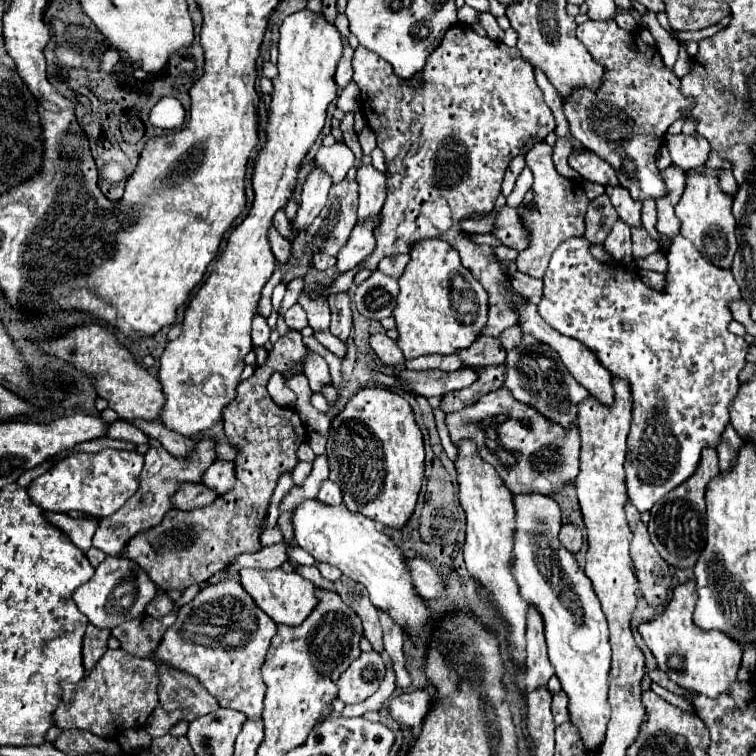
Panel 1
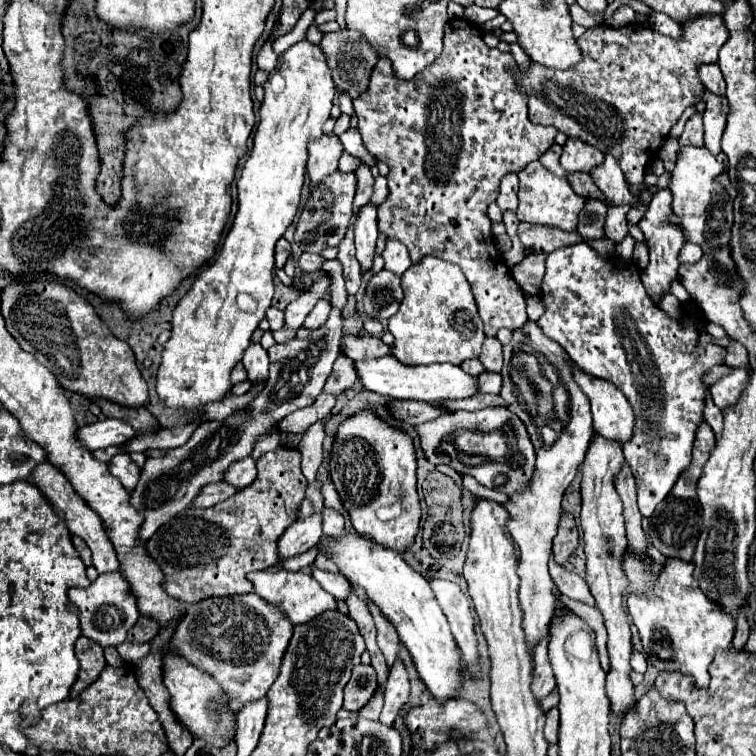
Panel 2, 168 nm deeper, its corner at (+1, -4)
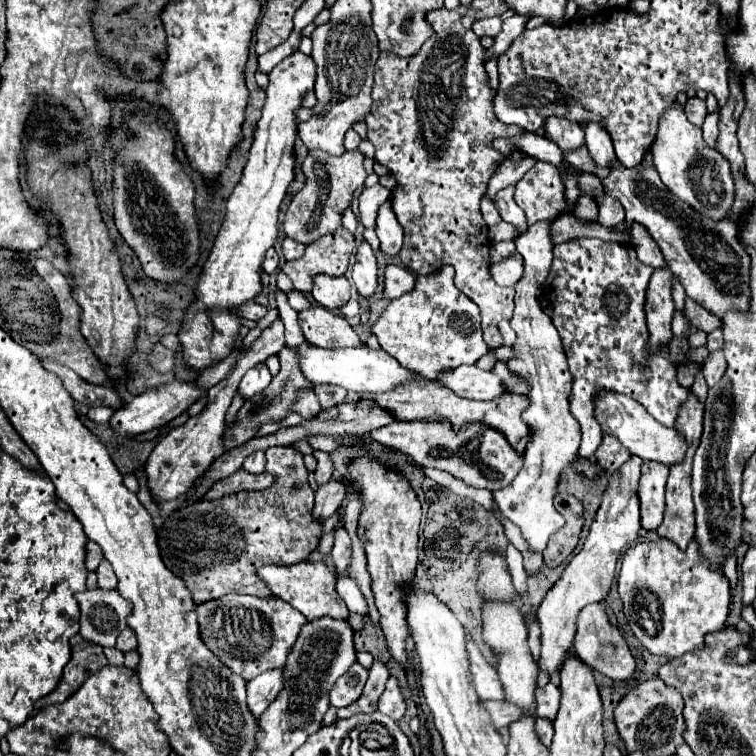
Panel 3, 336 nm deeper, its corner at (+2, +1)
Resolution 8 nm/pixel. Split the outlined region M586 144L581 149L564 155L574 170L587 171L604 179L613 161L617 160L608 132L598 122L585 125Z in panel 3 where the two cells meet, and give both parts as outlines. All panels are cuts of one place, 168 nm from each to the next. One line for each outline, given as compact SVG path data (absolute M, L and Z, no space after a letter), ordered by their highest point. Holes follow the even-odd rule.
M598 122L585 125L585 141L589 155L596 167L609 170L610 164L617 160L612 140L608 132Z
M587 146L576 149L572 153L565 154L564 158L574 170L587 171L600 177L600 179L604 179L608 174L607 169L596 167L595 161L589 155Z

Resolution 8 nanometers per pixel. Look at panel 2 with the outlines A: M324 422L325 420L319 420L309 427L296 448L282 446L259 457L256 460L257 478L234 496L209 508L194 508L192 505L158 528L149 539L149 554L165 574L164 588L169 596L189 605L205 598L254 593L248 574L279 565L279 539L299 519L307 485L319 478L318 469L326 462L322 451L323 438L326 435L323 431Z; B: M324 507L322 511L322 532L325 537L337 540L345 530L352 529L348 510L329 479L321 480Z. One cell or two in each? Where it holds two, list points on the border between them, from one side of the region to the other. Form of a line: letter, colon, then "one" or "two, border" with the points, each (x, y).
A: two, border (296, 447), (301, 455), (301, 473), (307, 483)
B: two, border (324, 507), (336, 509), (342, 515), (343, 527), (345, 529)

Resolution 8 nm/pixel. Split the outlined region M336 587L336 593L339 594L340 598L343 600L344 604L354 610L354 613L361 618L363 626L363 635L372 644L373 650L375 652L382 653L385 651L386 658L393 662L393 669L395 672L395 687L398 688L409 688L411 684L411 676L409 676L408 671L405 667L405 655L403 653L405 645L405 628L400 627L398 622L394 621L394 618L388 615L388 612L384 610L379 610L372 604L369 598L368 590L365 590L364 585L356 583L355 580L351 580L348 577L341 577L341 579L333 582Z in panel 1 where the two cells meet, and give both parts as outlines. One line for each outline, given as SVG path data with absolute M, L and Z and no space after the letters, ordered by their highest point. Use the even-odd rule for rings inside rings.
M343 576L333 584L344 604L352 608L354 613L361 618L363 635L370 641L373 650L382 653L384 645L383 631L379 622L379 609L370 601L368 590L365 590L364 585Z
M379 610L379 622L383 631L384 651L386 658L393 662L395 672L395 687L409 688L411 676L405 667L405 655L403 653L405 645L405 628L400 627L394 618L388 615L388 612Z

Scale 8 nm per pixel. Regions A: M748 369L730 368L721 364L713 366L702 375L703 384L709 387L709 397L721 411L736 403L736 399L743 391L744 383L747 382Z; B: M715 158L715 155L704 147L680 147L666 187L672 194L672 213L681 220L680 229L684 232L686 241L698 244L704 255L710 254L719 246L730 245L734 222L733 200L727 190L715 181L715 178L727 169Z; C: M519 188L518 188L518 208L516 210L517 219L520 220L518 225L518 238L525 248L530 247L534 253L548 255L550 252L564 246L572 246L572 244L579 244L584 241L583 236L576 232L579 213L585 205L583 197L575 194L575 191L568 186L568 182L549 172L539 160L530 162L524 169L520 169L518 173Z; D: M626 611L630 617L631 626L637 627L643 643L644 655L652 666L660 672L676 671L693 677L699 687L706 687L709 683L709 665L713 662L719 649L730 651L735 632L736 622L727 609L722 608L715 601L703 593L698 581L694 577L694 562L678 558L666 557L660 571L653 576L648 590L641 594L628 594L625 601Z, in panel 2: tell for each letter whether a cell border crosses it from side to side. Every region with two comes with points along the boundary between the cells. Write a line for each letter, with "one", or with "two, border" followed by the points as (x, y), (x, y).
A: two, border (732, 369), (722, 374), (709, 388)
B: one
C: two, border (520, 222), (527, 221), (532, 224), (538, 223), (575, 230)
D: one

